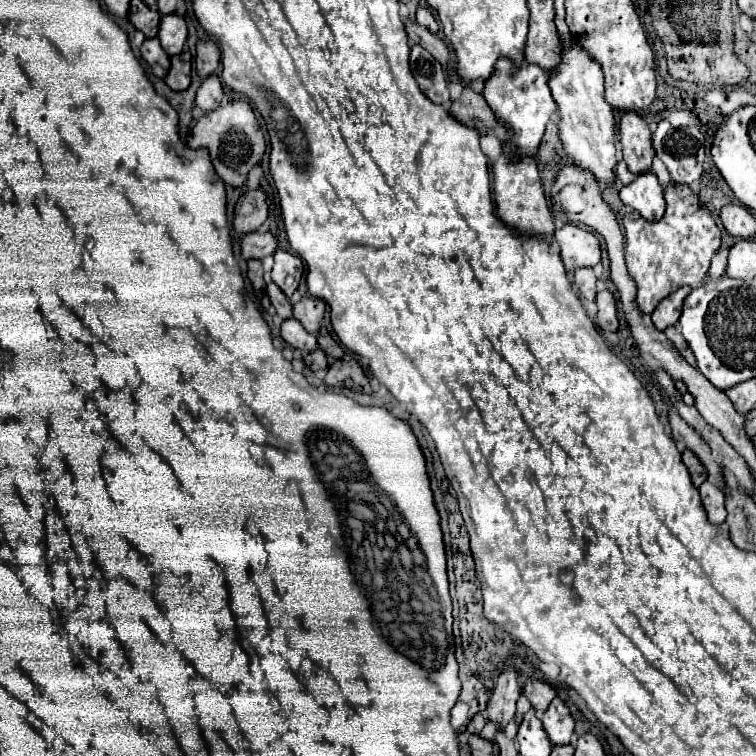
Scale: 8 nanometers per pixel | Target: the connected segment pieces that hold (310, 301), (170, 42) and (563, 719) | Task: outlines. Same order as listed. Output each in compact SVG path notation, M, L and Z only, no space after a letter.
M304 296L298 304L294 304L294 318L312 334L320 330L324 312L326 312L326 302L314 296Z
M166 14L160 20L160 30L158 30L158 38L162 48L166 48L166 52L170 56L176 56L182 52L184 42L188 38L188 26L186 20L182 16L176 14Z
M554 698L552 704L548 706L548 710L542 716L544 728L548 738L552 740L552 744L568 744L572 734L574 734L574 718L568 710L568 706L560 700Z

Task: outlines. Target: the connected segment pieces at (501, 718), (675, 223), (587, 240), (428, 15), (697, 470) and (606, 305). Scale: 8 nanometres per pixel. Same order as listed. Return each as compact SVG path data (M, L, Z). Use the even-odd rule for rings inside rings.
M504 670L496 680L496 688L488 702L488 720L492 720L498 728L506 728L516 714L516 702L520 696L522 688L518 684L518 670Z
M670 182L664 196L666 214L662 220L650 222L636 212L622 220L626 228L626 266L636 282L636 306L642 314L652 314L660 300L682 286L696 288L706 276L712 256L720 250L720 230L712 220L710 210L706 210L690 188Z
M566 224L562 230L556 230L556 240L560 244L560 254L566 270L576 270L582 266L596 266L602 260L602 250L598 238L576 226L576 224Z
M418 6L416 20L418 20L418 24L420 24L420 26L426 26L430 32L438 34L438 22L434 20L434 16L432 16L432 12L430 12L430 8L428 8L428 6Z
M686 450L686 452L682 454L682 460L684 460L684 464L686 464L686 468L688 468L690 476L692 476L694 486L700 488L700 484L708 478L708 472L706 472L704 464L702 464L702 462L698 460L698 456L696 456L694 452L690 452L690 450Z
M602 290L596 296L596 304L598 304L598 314L596 314L596 322L604 332L616 332L620 322L618 322L618 310L616 310L616 298L610 290Z

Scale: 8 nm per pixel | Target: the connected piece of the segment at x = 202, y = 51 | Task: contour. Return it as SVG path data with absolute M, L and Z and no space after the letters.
M200 40L196 44L196 70L200 78L214 74L220 66L220 48L214 40Z

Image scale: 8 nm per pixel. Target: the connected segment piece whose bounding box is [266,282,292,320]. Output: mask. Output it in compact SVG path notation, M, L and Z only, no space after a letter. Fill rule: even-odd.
M270 282L268 286L266 286L266 292L268 292L268 296L270 296L270 300L272 300L272 306L276 308L276 312L278 312L278 316L280 318L290 318L292 316L292 304L290 304L290 300L286 298L286 294L274 284L274 282ZM288 306L288 310L284 310Z

